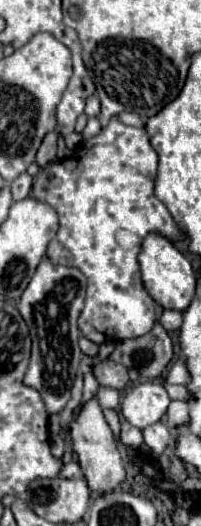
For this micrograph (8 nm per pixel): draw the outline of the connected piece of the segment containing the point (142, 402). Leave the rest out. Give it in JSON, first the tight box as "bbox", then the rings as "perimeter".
{"bbox":[121,382,171,430],"perimeter":[[[143,382],[125,392],[121,412],[127,422],[143,430],[165,416],[169,402],[171,398],[161,382]]]}

